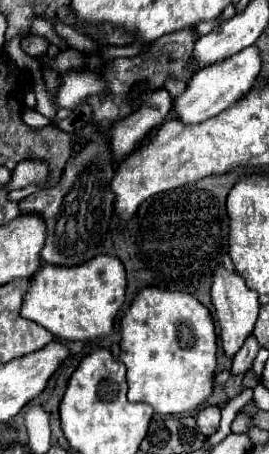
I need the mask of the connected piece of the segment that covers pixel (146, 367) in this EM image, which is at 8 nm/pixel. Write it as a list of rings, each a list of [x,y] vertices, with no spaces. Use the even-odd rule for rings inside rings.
[[[145,288],[121,322],[121,362],[127,368],[129,402],[147,402],[157,414],[183,414],[213,392],[217,334],[211,312],[183,292]]]

